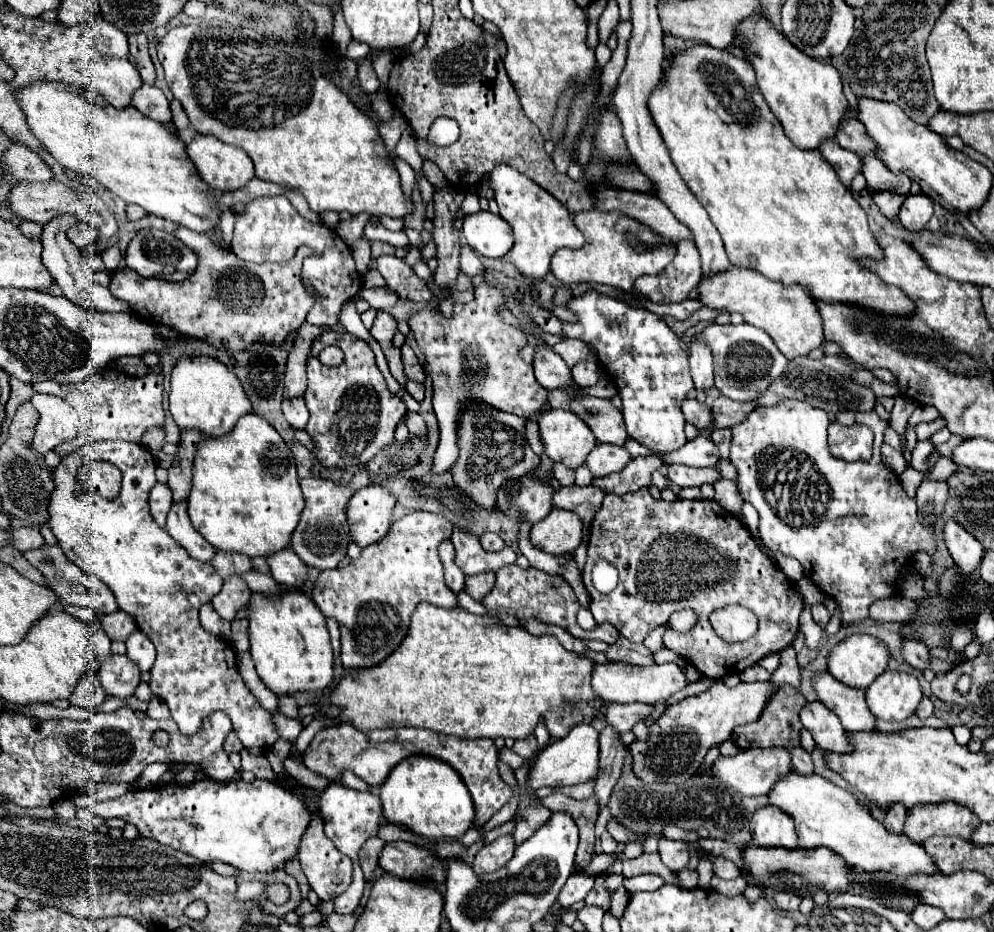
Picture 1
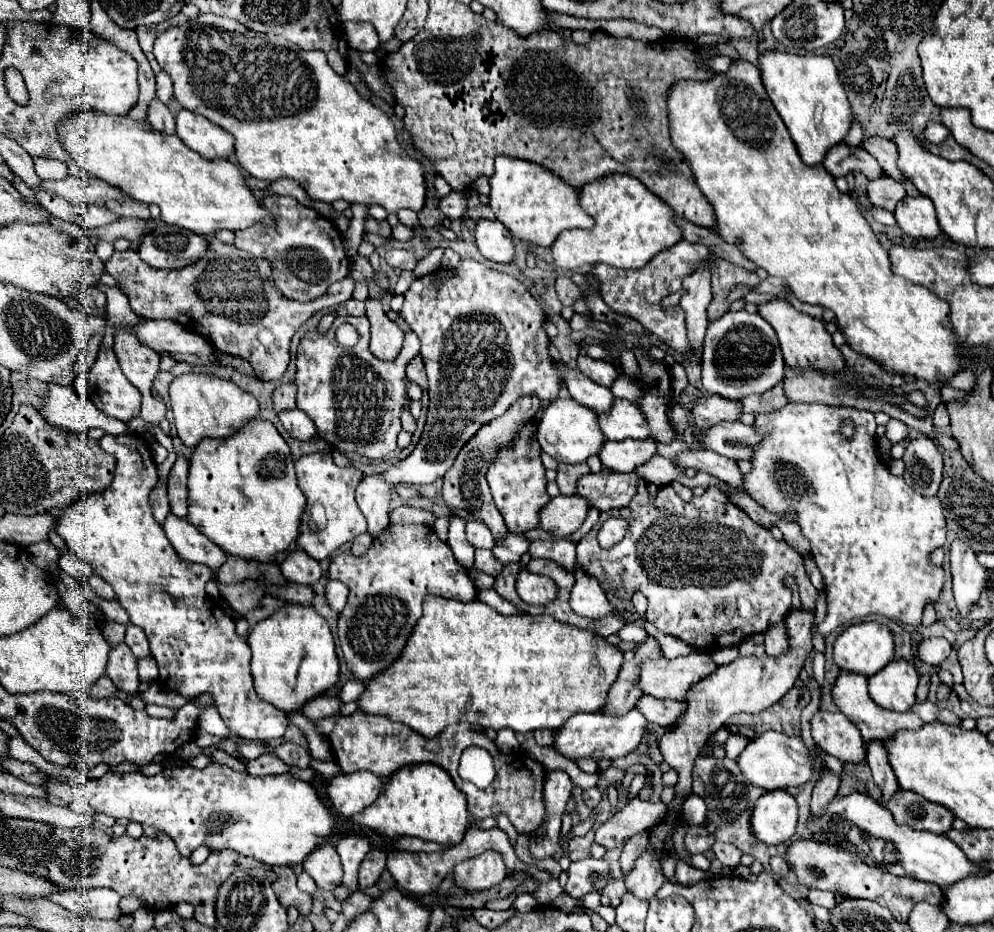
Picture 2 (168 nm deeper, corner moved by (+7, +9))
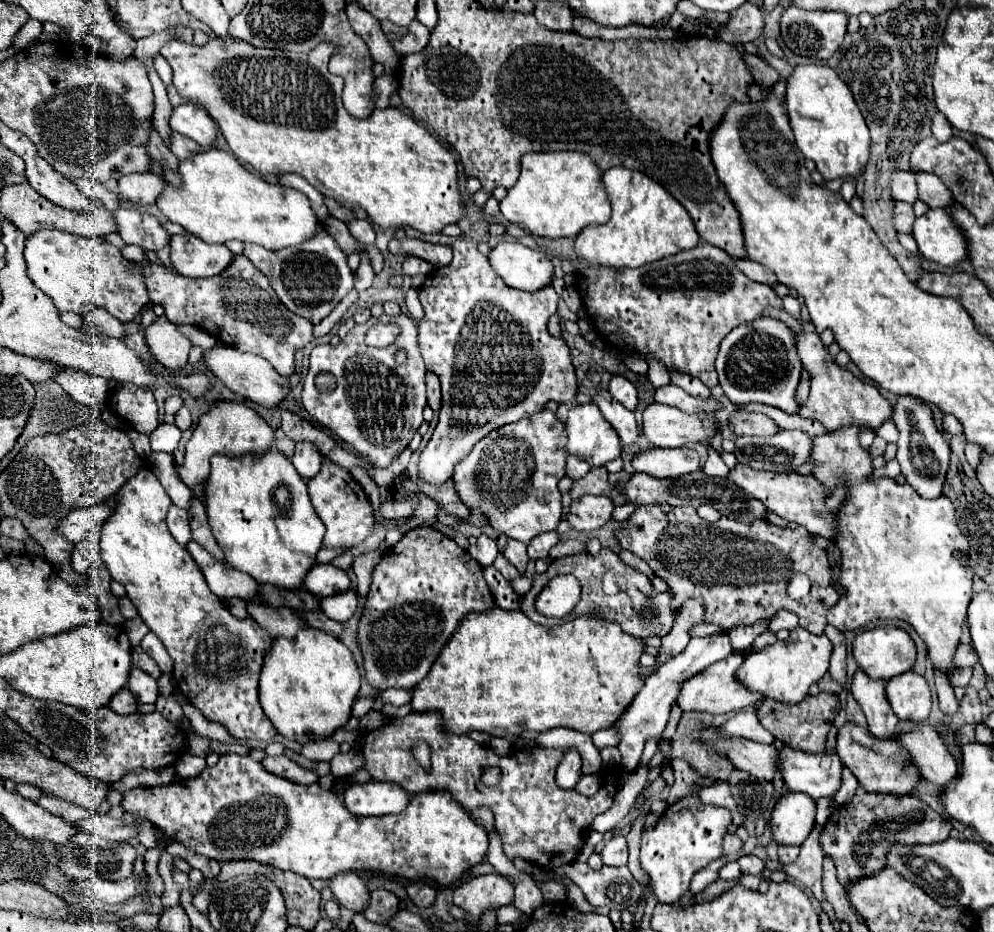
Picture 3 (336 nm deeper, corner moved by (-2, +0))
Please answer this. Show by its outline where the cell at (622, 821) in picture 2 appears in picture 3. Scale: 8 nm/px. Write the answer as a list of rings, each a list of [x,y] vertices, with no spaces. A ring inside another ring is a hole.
[[[615,834],[609,842],[603,846],[603,862],[607,866],[625,866],[627,864],[627,840],[621,834]]]

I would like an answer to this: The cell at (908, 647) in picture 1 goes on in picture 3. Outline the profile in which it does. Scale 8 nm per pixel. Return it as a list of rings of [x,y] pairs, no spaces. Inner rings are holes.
[[[961,644],[957,646],[957,654],[953,658],[953,666],[955,668],[965,668],[965,666],[973,666],[977,662],[977,654],[973,650],[971,644]]]

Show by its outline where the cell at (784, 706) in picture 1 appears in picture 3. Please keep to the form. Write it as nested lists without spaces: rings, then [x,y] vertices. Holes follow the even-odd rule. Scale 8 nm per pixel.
[[[817,694],[807,696],[795,706],[783,706],[781,702],[763,702],[757,710],[757,718],[765,730],[769,730],[777,740],[791,744],[797,750],[809,750],[809,752],[825,752],[825,738],[827,732],[837,716],[839,710],[839,698],[835,694]]]

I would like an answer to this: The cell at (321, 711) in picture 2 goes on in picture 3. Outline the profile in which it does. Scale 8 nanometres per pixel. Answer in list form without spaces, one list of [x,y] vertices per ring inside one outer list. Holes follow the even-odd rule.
[[[357,698],[357,702],[353,702],[351,716],[363,718],[371,708],[373,708],[373,698]]]

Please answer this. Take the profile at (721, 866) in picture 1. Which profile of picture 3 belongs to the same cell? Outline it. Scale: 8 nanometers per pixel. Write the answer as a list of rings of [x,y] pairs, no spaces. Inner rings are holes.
[[[741,856],[739,866],[743,874],[761,874],[763,870],[763,860],[757,856]]]

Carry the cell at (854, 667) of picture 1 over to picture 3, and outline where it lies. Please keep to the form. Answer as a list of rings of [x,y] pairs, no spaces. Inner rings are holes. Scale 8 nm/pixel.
[[[879,626],[873,630],[865,630],[855,636],[853,640],[853,658],[869,678],[881,678],[881,680],[891,680],[893,676],[899,676],[907,670],[913,668],[915,662],[915,644],[909,638],[907,632],[893,628],[893,626]]]

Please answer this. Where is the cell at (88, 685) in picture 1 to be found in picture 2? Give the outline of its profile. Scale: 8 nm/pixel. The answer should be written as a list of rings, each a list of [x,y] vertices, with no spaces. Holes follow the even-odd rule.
[[[106,675],[100,677],[96,681],[96,685],[92,687],[92,691],[90,691],[90,695],[96,697],[96,699],[106,699],[106,697],[112,697],[114,693],[116,693],[116,685]]]

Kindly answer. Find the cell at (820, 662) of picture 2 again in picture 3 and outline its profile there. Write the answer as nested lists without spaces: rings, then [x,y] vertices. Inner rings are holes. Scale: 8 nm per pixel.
[[[785,744],[777,750],[777,774],[789,792],[803,792],[813,800],[833,796],[841,786],[843,764],[835,752],[811,754]]]

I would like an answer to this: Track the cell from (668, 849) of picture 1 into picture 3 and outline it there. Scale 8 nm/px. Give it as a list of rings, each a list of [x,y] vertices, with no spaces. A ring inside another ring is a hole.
[[[725,834],[725,838],[723,838],[723,856],[737,854],[741,850],[741,846],[743,846],[743,842],[735,834]]]

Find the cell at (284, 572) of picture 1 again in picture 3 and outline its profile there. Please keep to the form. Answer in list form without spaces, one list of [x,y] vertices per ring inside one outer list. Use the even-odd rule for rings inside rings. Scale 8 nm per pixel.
[[[319,564],[313,566],[311,572],[305,576],[303,586],[317,598],[333,596],[339,592],[345,592],[349,588],[349,578],[343,570],[331,566],[331,564]]]

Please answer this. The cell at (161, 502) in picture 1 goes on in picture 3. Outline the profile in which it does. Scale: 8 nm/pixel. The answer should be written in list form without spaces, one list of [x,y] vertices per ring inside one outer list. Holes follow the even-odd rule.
[[[171,504],[169,512],[167,512],[167,526],[171,536],[179,542],[179,544],[187,544],[191,540],[191,530],[189,530],[189,514],[187,510]]]

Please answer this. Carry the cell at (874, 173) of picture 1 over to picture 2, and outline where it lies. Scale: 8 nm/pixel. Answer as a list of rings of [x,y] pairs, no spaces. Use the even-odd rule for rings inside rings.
[[[880,177],[868,183],[868,197],[874,207],[894,211],[896,205],[906,197],[906,189],[902,183],[892,181],[892,177]]]

